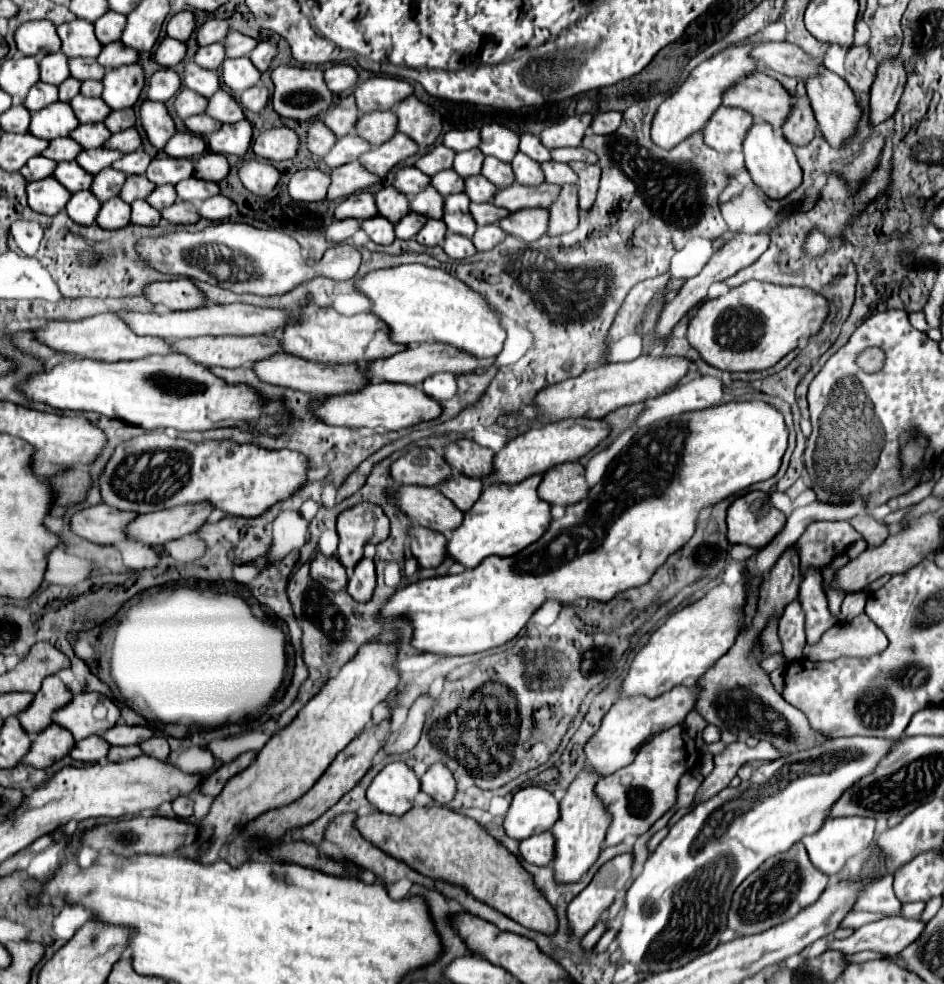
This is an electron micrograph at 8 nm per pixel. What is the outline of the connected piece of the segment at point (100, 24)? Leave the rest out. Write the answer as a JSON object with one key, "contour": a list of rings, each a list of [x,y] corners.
{"contour":[[[108,12],[104,14],[96,24],[96,36],[102,44],[108,44],[108,42],[118,42],[122,38],[122,32],[126,28],[126,16],[124,14],[118,14],[118,12]]]}

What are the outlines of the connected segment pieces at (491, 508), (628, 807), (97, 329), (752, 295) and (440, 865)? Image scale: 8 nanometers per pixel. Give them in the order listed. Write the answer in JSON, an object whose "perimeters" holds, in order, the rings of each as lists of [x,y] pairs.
{"perimeters":[[[[536,474],[518,484],[492,484],[488,490],[484,490],[480,500],[464,514],[462,526],[452,532],[448,554],[466,568],[474,568],[492,554],[504,558],[514,556],[540,540],[552,522],[552,506],[538,496],[538,484],[542,482],[542,476],[544,474]]],[[[672,726],[662,734],[648,740],[636,754],[634,762],[618,772],[602,778],[596,786],[596,794],[612,814],[612,824],[606,834],[606,846],[620,844],[628,836],[640,836],[648,832],[658,818],[674,808],[678,800],[678,782],[684,772],[696,768],[698,748],[688,736],[686,728]]],[[[98,314],[92,318],[84,318],[84,320],[76,320],[76,322],[50,322],[42,328],[36,330],[36,338],[40,342],[44,342],[46,346],[58,350],[58,352],[74,352],[86,358],[94,358],[94,360],[102,360],[102,362],[118,362],[118,360],[138,360],[138,358],[146,358],[152,354],[174,354],[170,344],[162,338],[156,336],[138,336],[130,330],[128,324],[124,324],[124,320],[118,314]]],[[[750,280],[728,294],[704,300],[688,326],[688,342],[700,356],[726,372],[756,372],[772,368],[798,346],[800,338],[820,332],[828,318],[828,300],[808,288],[776,286]]],[[[414,806],[406,816],[390,816],[376,812],[356,820],[358,830],[366,840],[384,850],[386,854],[406,862],[420,874],[442,878],[468,888],[478,900],[510,916],[518,924],[540,934],[554,934],[558,930],[556,910],[534,882],[534,876],[522,868],[518,858],[498,844],[490,834],[472,818],[454,812],[446,806],[418,808]]]]}

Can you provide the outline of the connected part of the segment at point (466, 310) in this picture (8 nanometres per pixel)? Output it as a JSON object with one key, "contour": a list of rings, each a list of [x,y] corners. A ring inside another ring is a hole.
{"contour":[[[408,264],[390,270],[374,270],[356,282],[356,288],[374,302],[374,314],[390,326],[392,340],[398,344],[444,342],[466,350],[476,358],[498,356],[506,332],[486,298],[470,290],[464,282],[444,270],[422,264]]]}

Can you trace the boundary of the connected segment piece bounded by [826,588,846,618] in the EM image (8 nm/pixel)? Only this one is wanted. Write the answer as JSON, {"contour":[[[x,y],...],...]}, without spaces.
{"contour":[[[826,590],[828,592],[828,608],[832,610],[830,614],[836,618],[838,614],[840,614],[840,604],[842,604],[842,600],[844,600],[844,596],[846,594],[842,594],[842,592],[836,592],[836,590]]]}

